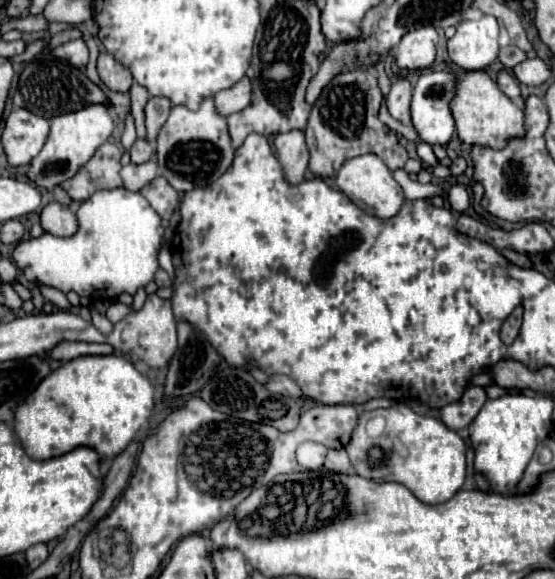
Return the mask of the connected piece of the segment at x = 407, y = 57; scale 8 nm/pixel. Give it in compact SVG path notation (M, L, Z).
M433 26L417 28L401 38L395 50L395 62L399 68L407 70L429 68L435 60L435 46L437 46L435 28Z

